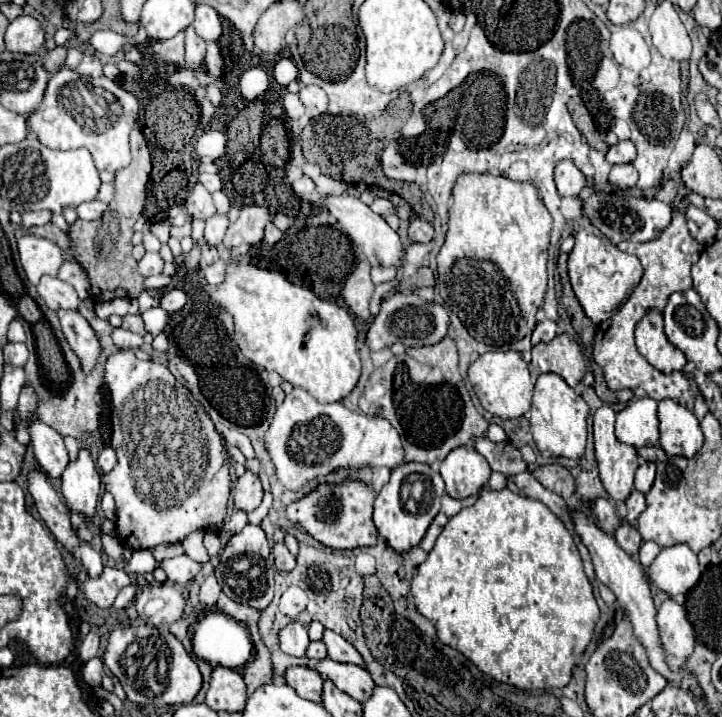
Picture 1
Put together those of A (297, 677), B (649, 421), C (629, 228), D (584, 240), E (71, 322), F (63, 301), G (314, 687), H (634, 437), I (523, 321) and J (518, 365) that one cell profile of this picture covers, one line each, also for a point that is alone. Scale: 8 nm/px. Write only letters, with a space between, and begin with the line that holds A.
A G
B H
C
D
E
F
I
J

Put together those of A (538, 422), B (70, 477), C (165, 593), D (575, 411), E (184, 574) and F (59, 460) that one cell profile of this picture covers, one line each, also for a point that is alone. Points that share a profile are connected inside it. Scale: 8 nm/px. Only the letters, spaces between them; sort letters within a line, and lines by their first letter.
A D
B
C
E
F

